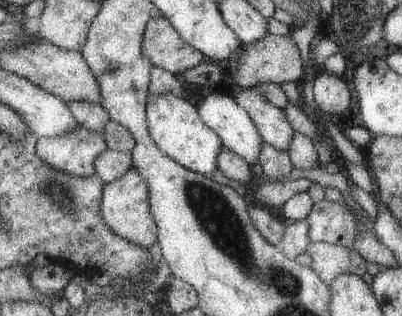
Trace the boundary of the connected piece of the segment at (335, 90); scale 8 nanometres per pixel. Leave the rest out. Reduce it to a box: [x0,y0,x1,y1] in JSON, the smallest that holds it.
[312,72,351,115]

